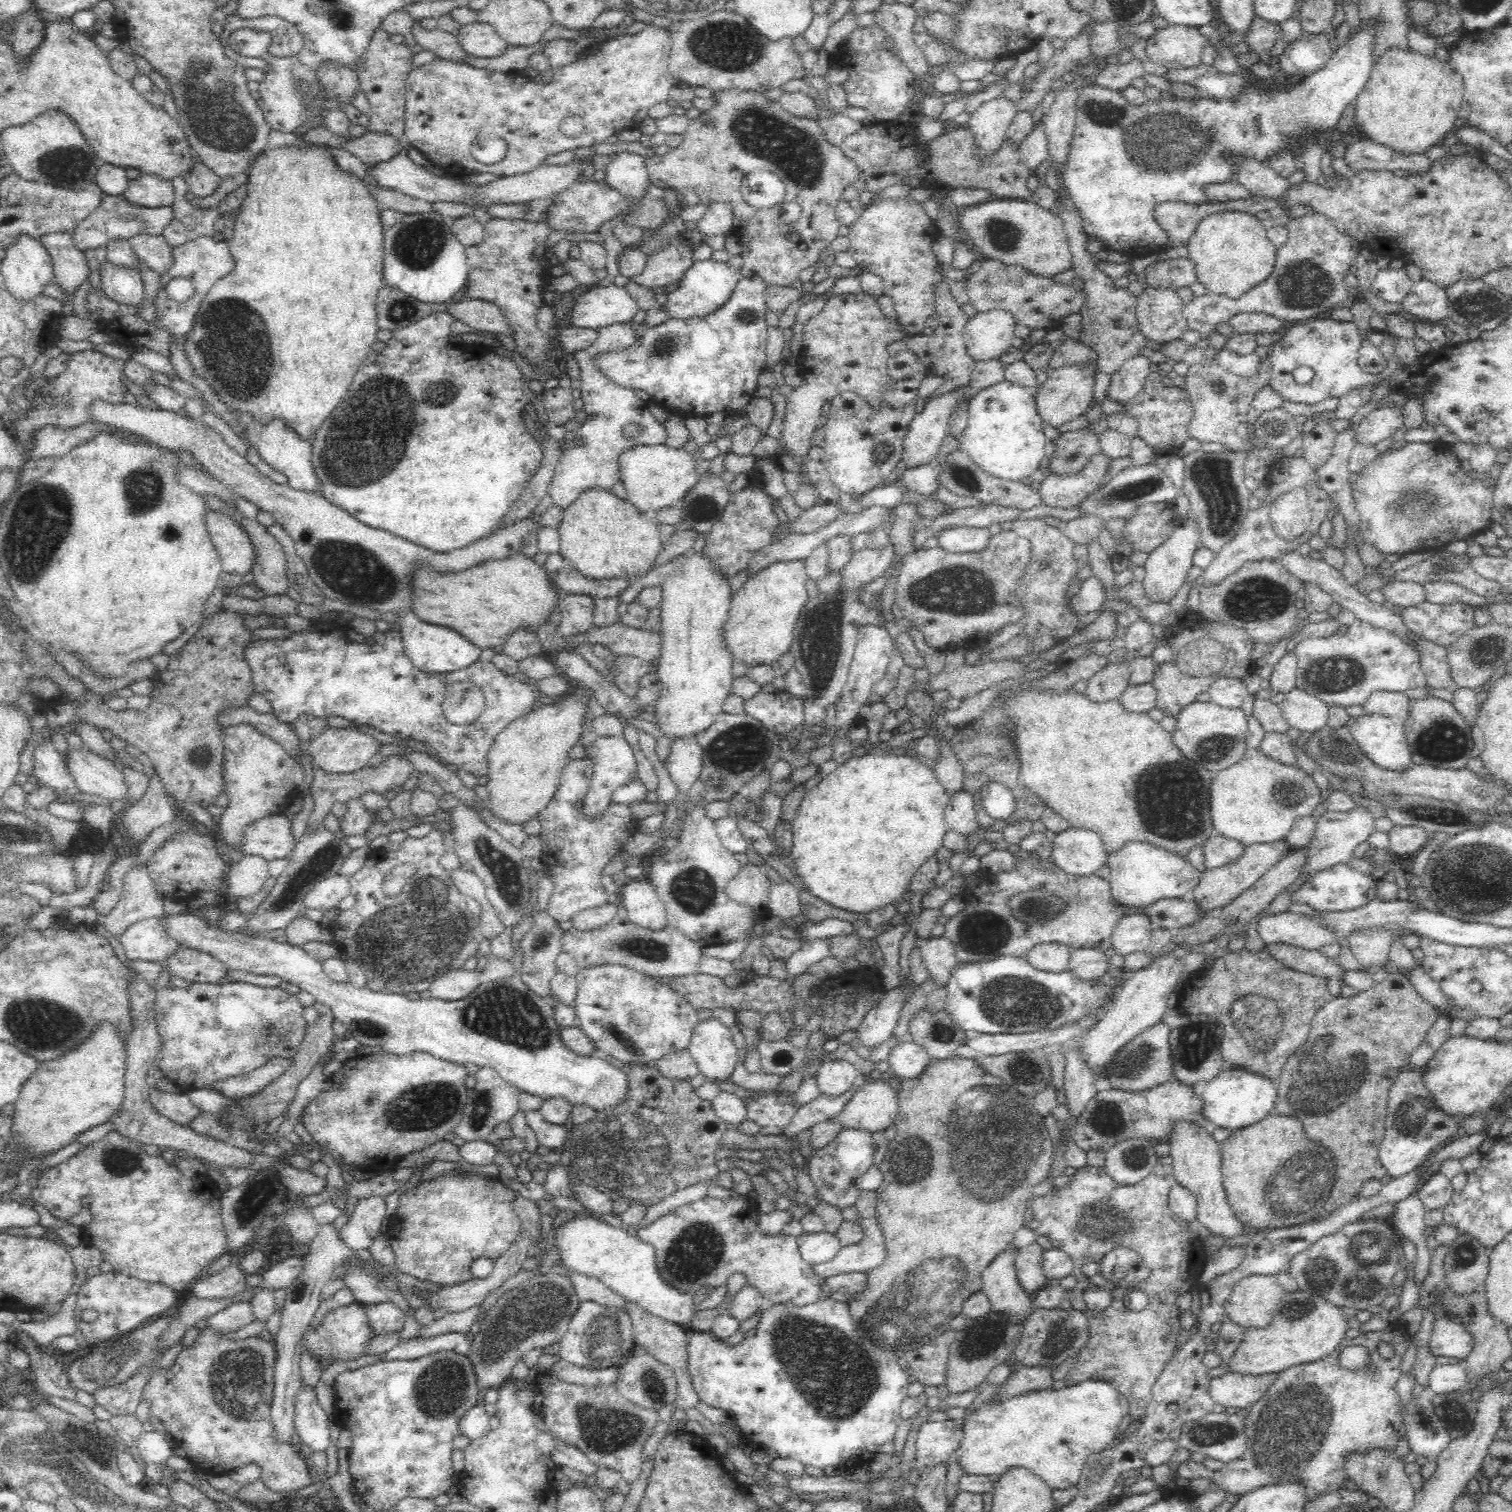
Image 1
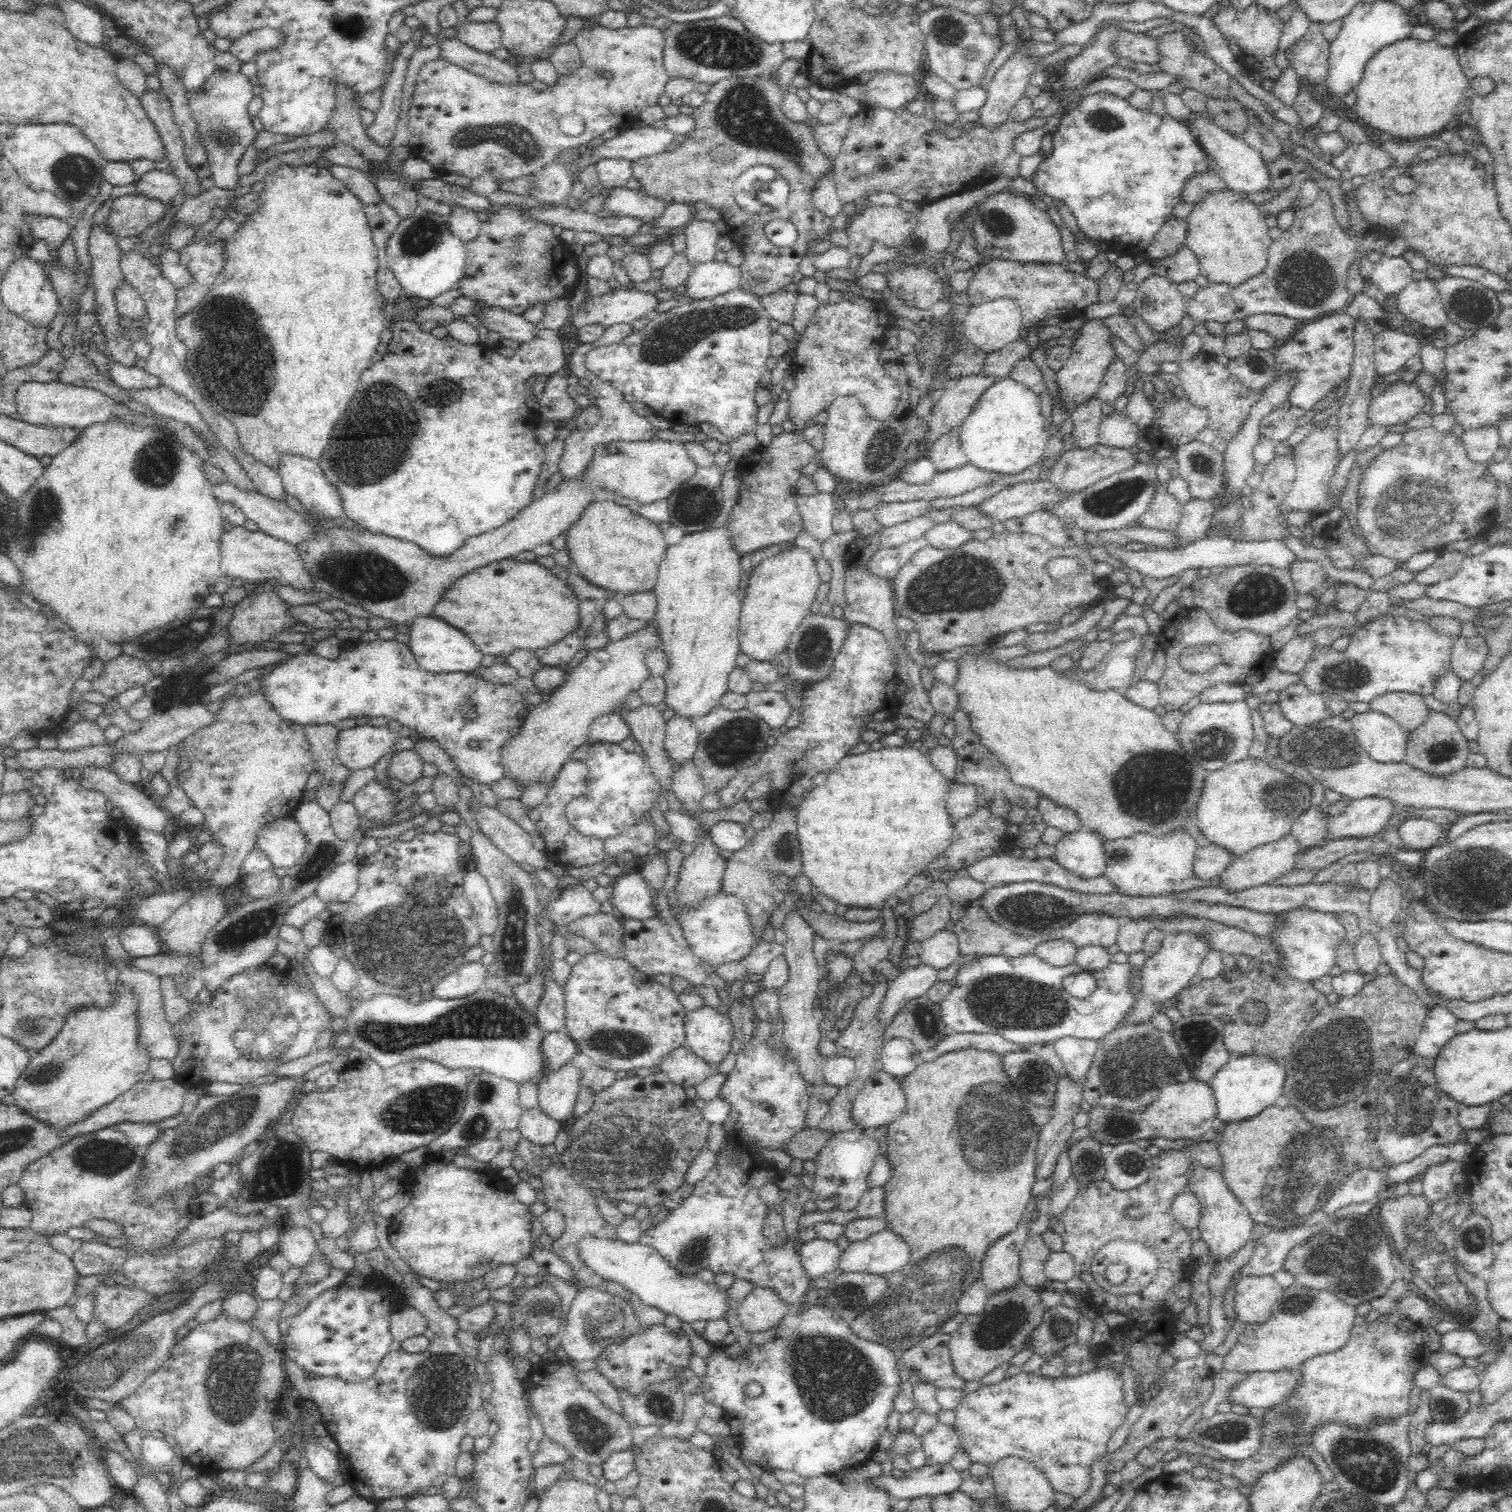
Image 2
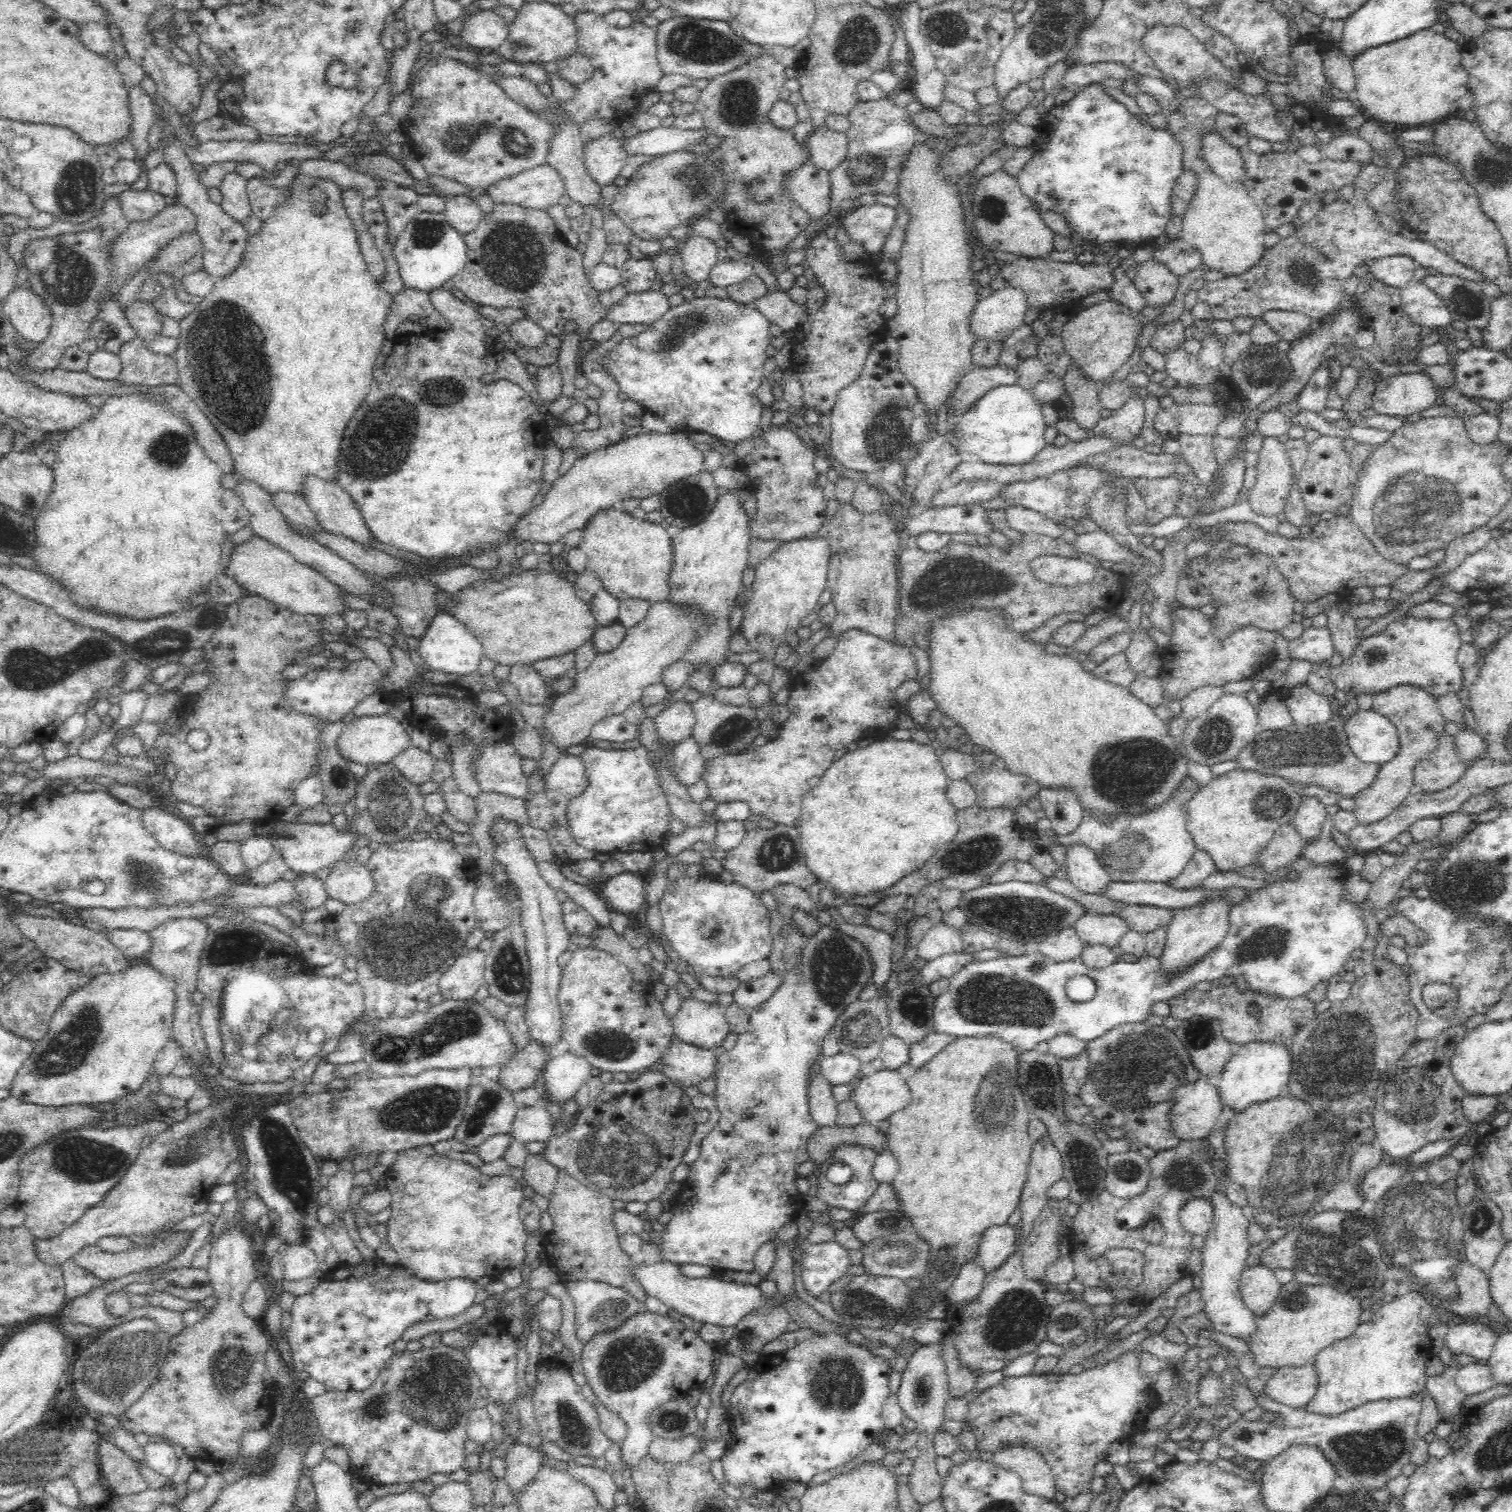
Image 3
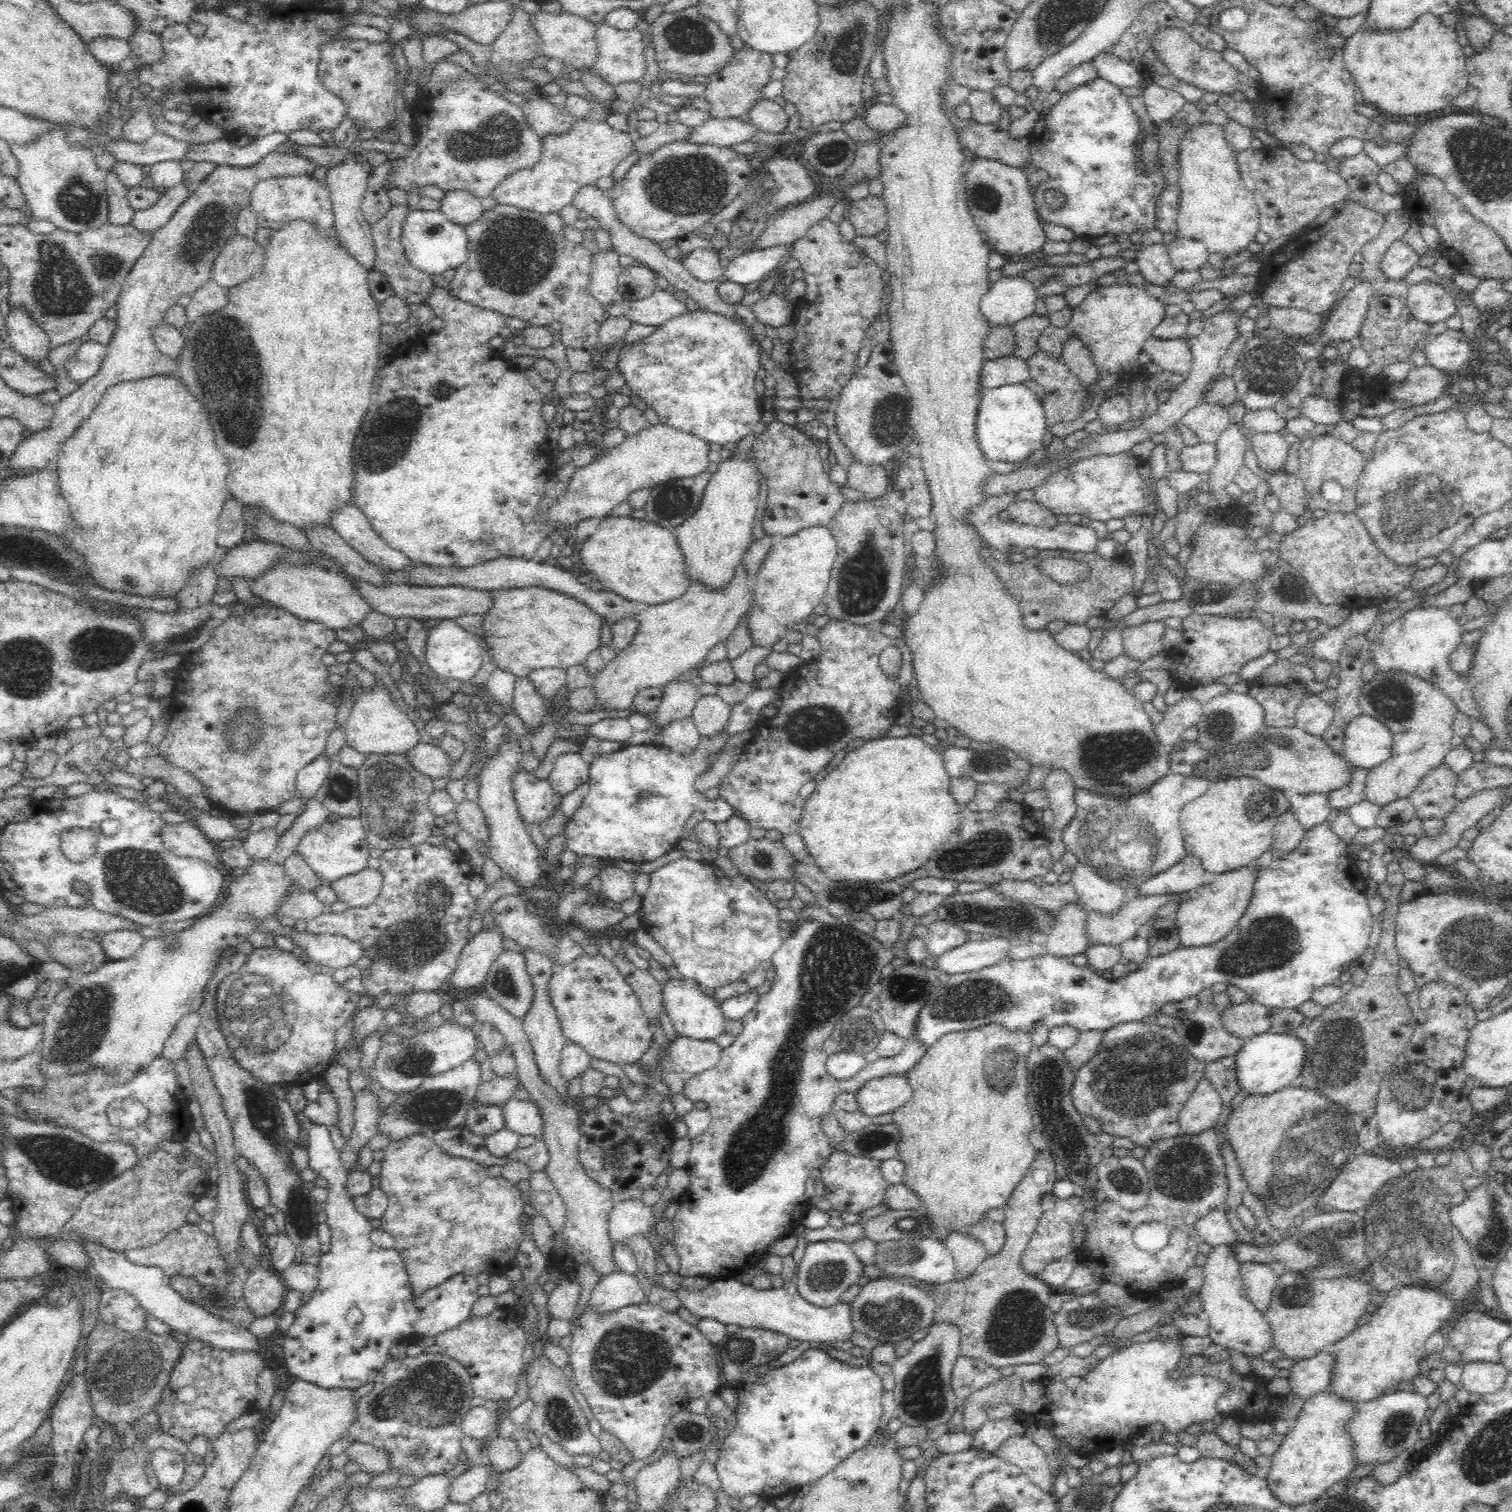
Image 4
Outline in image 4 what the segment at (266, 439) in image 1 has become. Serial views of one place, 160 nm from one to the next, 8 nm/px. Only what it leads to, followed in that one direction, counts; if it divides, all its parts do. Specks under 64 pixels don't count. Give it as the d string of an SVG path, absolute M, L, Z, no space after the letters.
M354 502L344 505L332 515L330 527L358 554L384 573L409 571L414 566L408 556L382 540Z

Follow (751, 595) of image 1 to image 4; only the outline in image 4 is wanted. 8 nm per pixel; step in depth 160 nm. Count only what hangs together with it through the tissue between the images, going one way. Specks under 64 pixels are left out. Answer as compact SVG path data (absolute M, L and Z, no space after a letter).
M820 526L802 528L802 531L796 532L792 537L776 537L752 587L754 604L747 617L754 645L772 647L778 640L786 639L786 634L790 630L795 630L799 622L806 621L815 608L823 602L829 586L831 568L837 555L837 544L830 529Z

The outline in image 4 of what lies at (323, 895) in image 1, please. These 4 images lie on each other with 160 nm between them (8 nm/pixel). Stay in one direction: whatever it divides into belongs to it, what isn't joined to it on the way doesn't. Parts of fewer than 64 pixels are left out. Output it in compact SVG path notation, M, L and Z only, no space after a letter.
M368 867L356 874L335 880L330 885L335 890L337 899L346 902L349 908L364 908L380 896L383 874L379 869Z

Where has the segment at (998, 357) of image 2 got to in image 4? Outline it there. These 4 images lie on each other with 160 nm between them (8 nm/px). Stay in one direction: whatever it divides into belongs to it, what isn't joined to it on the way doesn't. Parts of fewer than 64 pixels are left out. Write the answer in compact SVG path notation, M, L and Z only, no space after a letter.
M1038 313L1031 314L1015 322L1012 325L1016 345L1013 354L1024 360L1030 358L1039 348L1037 340L1040 338L1042 331L1050 324L1049 316Z

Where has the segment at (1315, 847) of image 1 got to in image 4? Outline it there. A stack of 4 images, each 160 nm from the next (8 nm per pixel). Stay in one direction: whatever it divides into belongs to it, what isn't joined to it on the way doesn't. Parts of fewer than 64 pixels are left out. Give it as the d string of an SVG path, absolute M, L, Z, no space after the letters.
M1379 668L1369 680L1364 680L1362 688L1358 690L1358 706L1362 714L1373 716L1385 724L1393 737L1391 755L1382 764L1369 769L1366 779L1365 799L1383 807L1396 798L1408 797L1428 772L1443 763L1445 756L1453 748L1453 720L1458 710L1454 701L1429 680L1403 670L1384 672Z

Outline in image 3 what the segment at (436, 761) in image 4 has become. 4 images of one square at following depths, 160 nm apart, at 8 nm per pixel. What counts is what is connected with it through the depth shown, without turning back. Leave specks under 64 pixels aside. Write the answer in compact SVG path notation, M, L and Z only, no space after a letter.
M410 745L406 750L399 752L391 763L414 784L424 784L434 774L436 757L428 750Z

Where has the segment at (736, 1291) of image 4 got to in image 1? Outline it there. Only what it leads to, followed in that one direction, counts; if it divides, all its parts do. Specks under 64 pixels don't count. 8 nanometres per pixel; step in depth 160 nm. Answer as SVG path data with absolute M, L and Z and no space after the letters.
M576 1218L562 1224L555 1236L559 1262L566 1268L597 1278L616 1294L635 1302L654 1316L679 1325L691 1324L696 1312L694 1292L680 1290L666 1282L658 1272L655 1248L640 1240L634 1232L599 1220Z

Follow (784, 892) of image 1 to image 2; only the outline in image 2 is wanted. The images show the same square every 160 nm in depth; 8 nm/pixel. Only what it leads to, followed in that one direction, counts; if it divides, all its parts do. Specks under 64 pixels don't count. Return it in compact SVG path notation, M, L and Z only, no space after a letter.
M792 910L783 921L782 928L786 931L788 939L783 946L783 954L789 967L789 978L779 992L779 1010L784 1017L783 1040L795 1054L795 1061L807 1087L824 1086L825 1057L819 1054L818 1045L824 1036L820 1033L820 1024L825 1014L815 1011L813 1003L817 998L816 992L822 979L815 954L813 953L813 942L815 931L800 916L800 913Z

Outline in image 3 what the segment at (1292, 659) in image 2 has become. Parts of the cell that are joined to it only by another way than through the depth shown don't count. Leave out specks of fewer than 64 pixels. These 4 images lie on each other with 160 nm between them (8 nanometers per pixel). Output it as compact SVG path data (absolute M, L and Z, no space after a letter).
M1314 626L1304 629L1302 635L1288 640L1289 655L1296 660L1308 660L1313 664L1328 664L1332 658L1335 646L1327 627Z

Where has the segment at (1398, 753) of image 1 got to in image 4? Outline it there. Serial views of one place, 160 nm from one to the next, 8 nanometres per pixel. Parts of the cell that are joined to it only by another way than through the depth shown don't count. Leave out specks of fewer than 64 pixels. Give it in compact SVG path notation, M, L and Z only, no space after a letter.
M1359 714L1346 726L1343 754L1353 766L1371 769L1389 758L1392 744L1392 733L1385 724Z

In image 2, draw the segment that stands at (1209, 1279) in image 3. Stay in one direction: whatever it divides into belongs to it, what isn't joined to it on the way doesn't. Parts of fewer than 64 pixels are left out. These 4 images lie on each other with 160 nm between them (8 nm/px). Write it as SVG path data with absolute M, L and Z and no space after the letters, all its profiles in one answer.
M1196 1163L1191 1164L1191 1170L1193 1171L1189 1174L1188 1190L1198 1197L1202 1208L1202 1216L1197 1228L1201 1234L1201 1240L1207 1246L1208 1255L1214 1259L1214 1266L1217 1267L1250 1240L1252 1227L1255 1223L1250 1219L1247 1208L1228 1188L1223 1179L1223 1173L1216 1171L1216 1169L1200 1167Z

